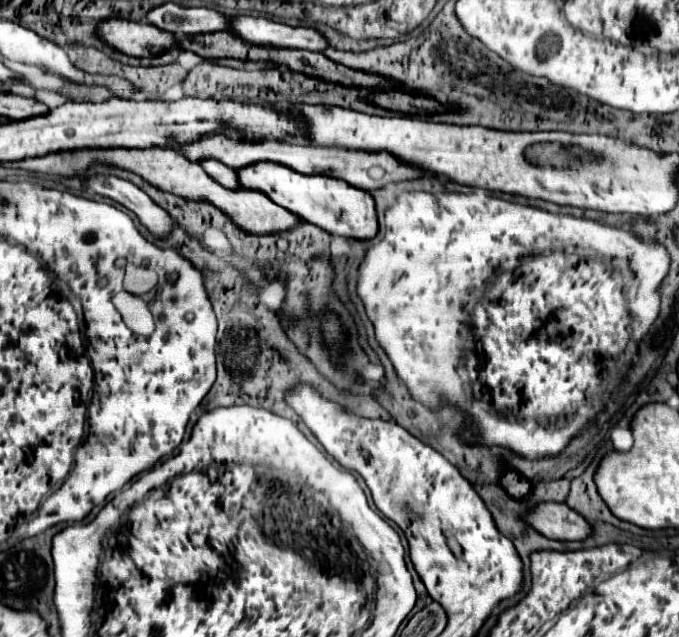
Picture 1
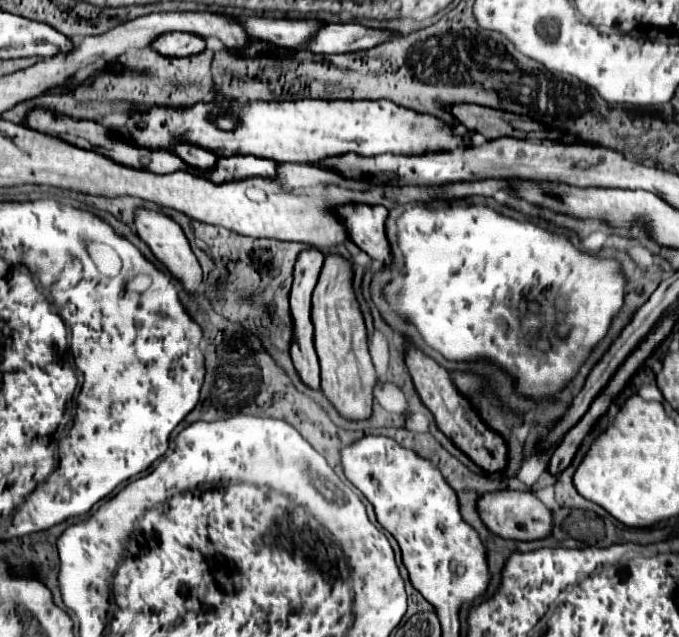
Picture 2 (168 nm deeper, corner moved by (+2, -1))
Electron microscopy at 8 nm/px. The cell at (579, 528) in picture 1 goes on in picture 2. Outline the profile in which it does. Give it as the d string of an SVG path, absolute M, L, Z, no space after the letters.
M497 490L493 494L483 494L481 502L477 502L477 512L489 532L505 540L539 540L551 532L551 512L531 492Z

